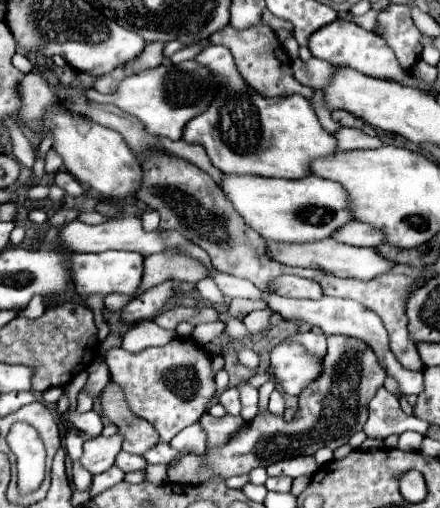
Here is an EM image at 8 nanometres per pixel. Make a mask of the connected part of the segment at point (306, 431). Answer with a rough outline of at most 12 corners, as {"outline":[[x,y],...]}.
{"outline":[[328,337],[322,375],[292,421],[268,410],[222,447],[179,457],[172,483],[228,479],[336,451],[362,431],[386,371]]}

